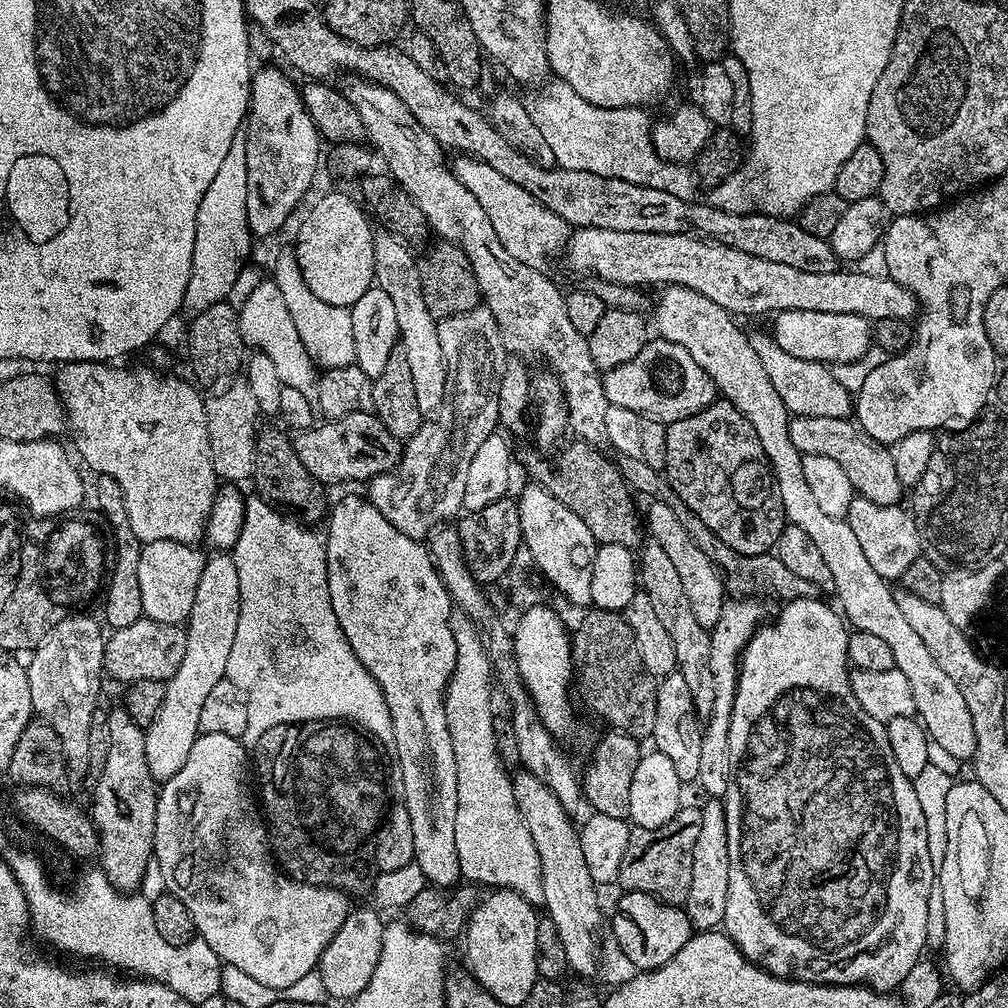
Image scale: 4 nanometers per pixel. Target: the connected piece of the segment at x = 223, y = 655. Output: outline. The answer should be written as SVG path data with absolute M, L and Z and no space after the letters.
M214 554L204 564L202 578L194 594L194 606L190 610L186 621L186 654L182 654L182 666L174 670L174 674L166 681L164 689L166 698L162 698L162 710L158 710L158 718L147 725L146 738L146 766L150 768L153 780L163 782L174 778L178 770L190 758L190 746L194 746L200 735L200 719L202 705L210 695L210 690L218 686L218 682L226 677L226 662L230 662L230 649L234 647L234 634L238 634L238 614L240 613L240 591L238 590L238 566L228 554Z

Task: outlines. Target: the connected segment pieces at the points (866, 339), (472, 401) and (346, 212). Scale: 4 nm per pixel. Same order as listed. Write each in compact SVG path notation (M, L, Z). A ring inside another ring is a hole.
M786 310L775 313L770 335L786 354L803 360L819 360L821 364L852 365L862 359L870 347L870 321L858 314L822 314L818 310ZM848 348L848 356L844 356Z
M483 306L439 321L438 342L442 346L442 358L448 364L448 391L444 397L444 405L434 418L425 419L420 429L406 441L395 468L378 474L366 484L366 498L378 510L382 510L382 518L386 518L390 526L398 526L402 534L421 542L427 541L433 532L461 515L470 458L474 458L478 446L482 446L486 438L494 435L500 423L498 366L503 365L506 359L506 349L498 330L498 322L494 322L494 314L490 314L490 310Z
M328 192L308 212L300 224L294 251L296 261L314 296L330 306L351 309L376 279L374 270L374 244L369 213L359 203L355 204L344 192Z

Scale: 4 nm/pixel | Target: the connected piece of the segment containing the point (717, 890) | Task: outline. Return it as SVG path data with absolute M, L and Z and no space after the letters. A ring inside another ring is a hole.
M708 802L700 808L702 831L694 842L694 871L690 878L690 894L686 911L693 929L716 930L724 923L726 894L730 894L730 846L724 806L720 802Z

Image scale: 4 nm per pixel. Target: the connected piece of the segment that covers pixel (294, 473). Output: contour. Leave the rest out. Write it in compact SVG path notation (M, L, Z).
M263 427L257 433L253 482L255 495L260 497L260 500L293 513L300 512L296 514L307 523L316 524L318 520L323 521L330 510L330 499L326 496L327 487L318 483L306 470L298 458L293 439L276 428Z

